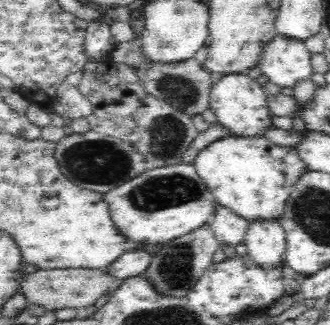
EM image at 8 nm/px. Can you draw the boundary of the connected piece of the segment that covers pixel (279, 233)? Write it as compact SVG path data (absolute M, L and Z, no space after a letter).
M257 221L250 223L244 240L247 257L262 271L283 269L286 264L287 239L278 221Z

